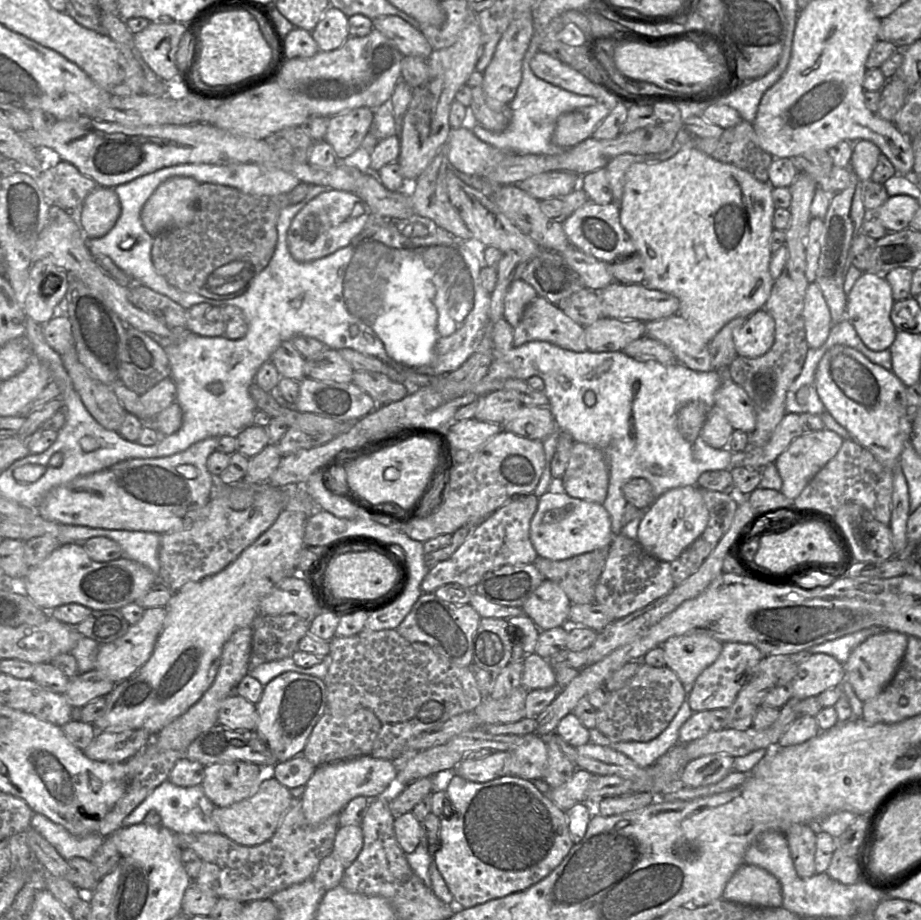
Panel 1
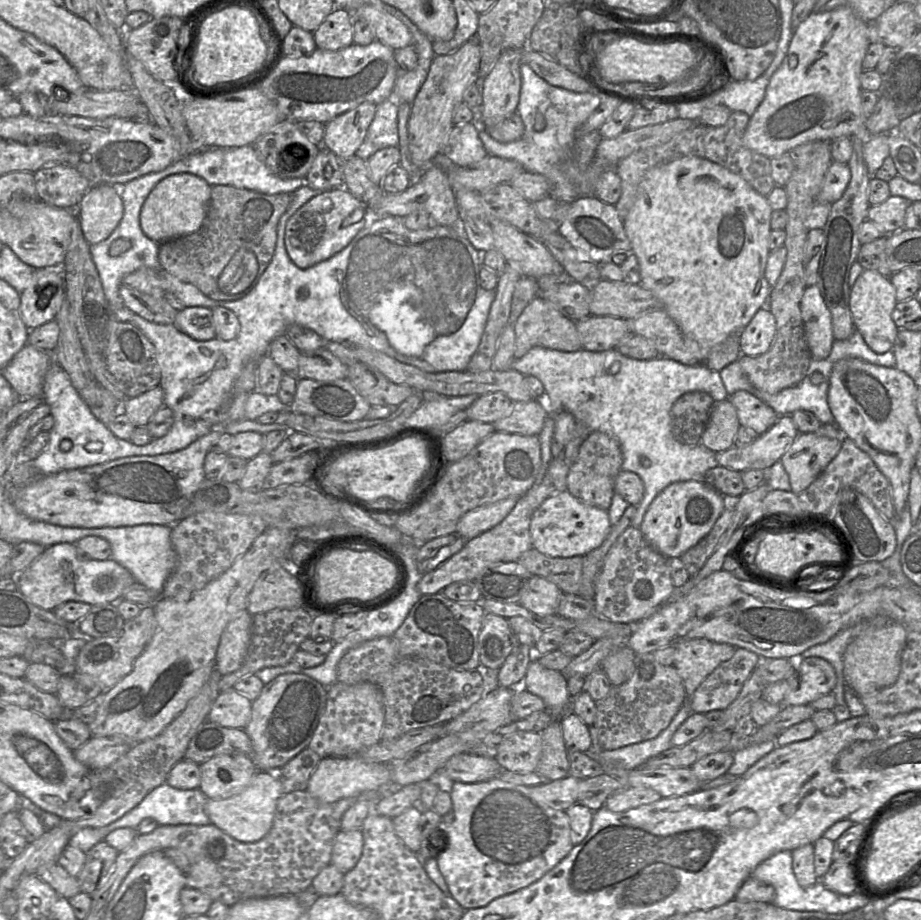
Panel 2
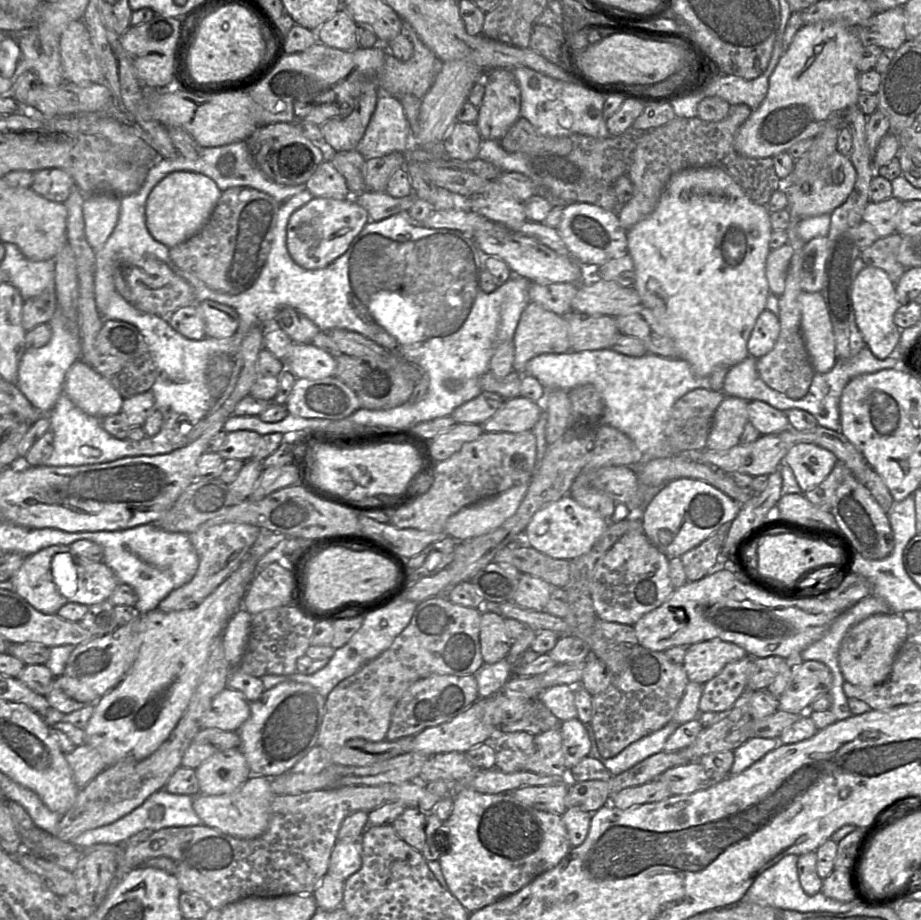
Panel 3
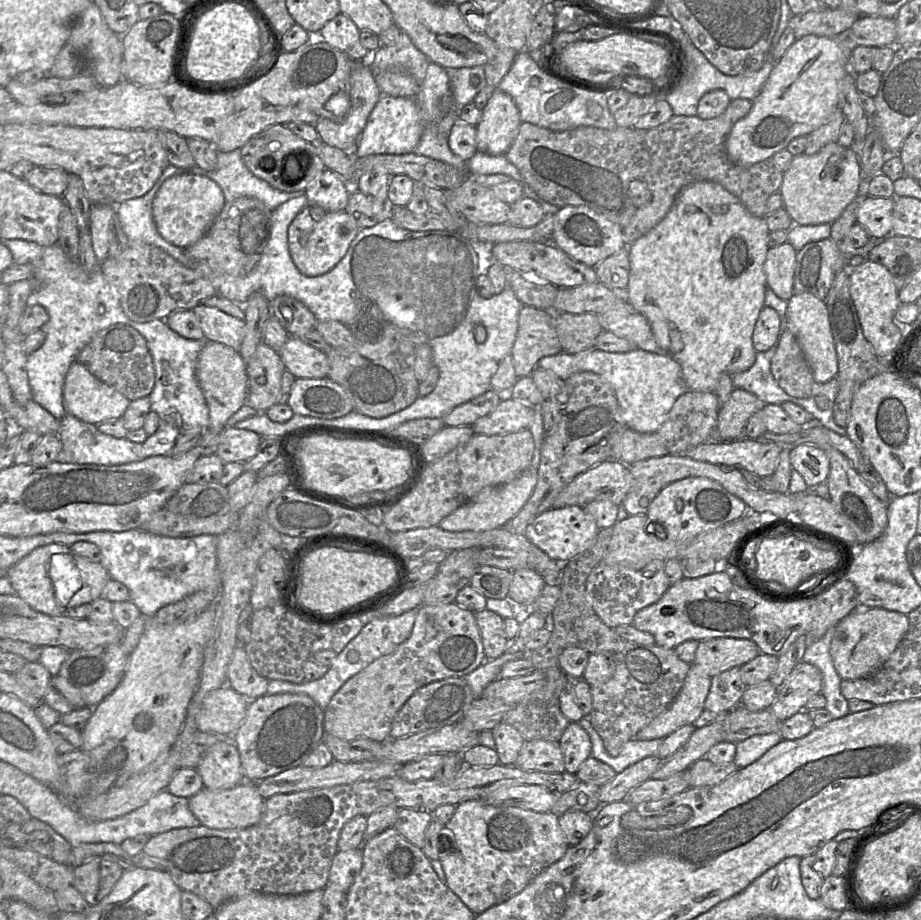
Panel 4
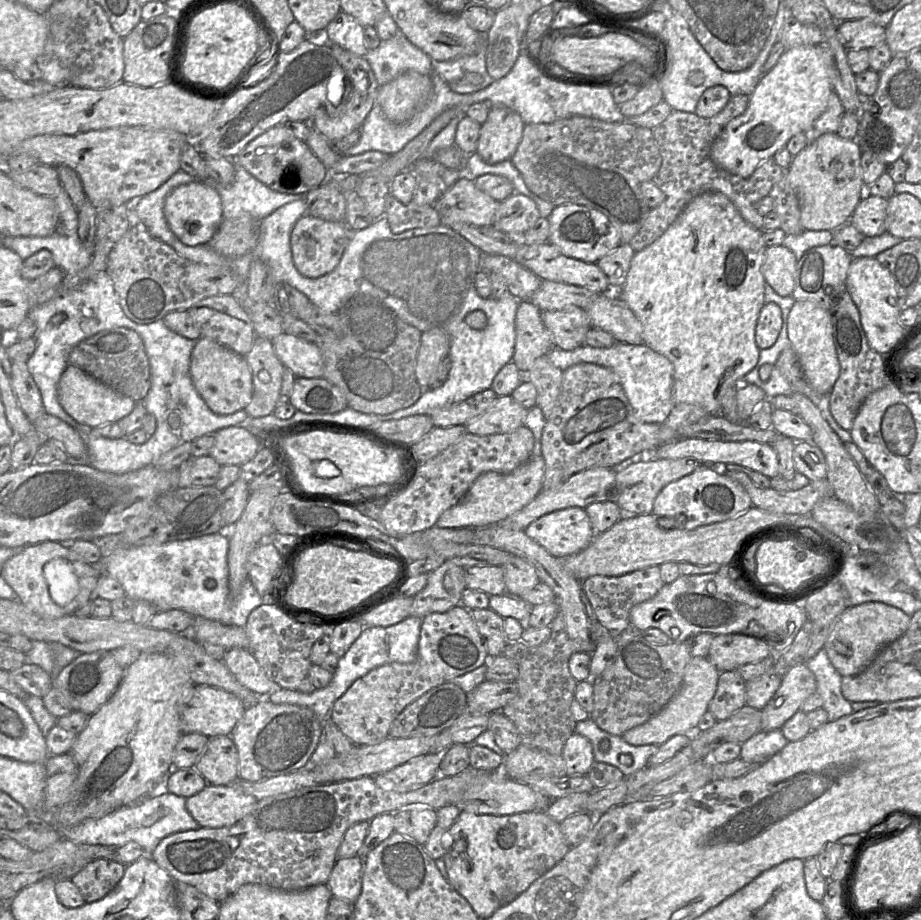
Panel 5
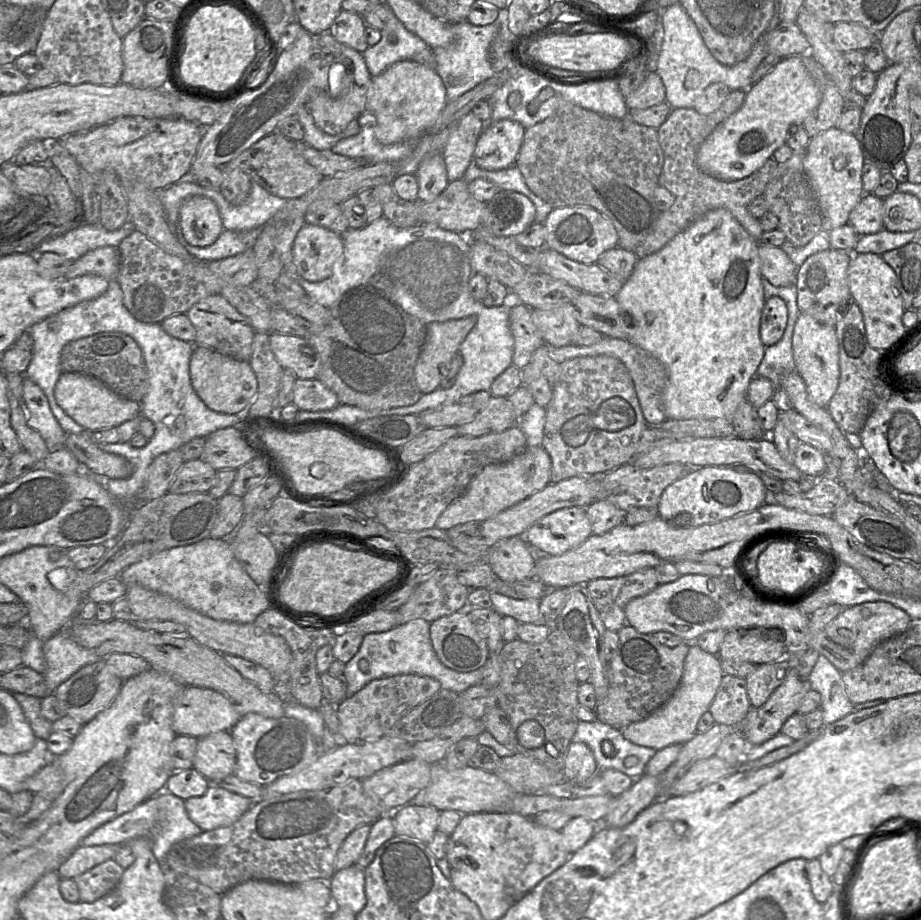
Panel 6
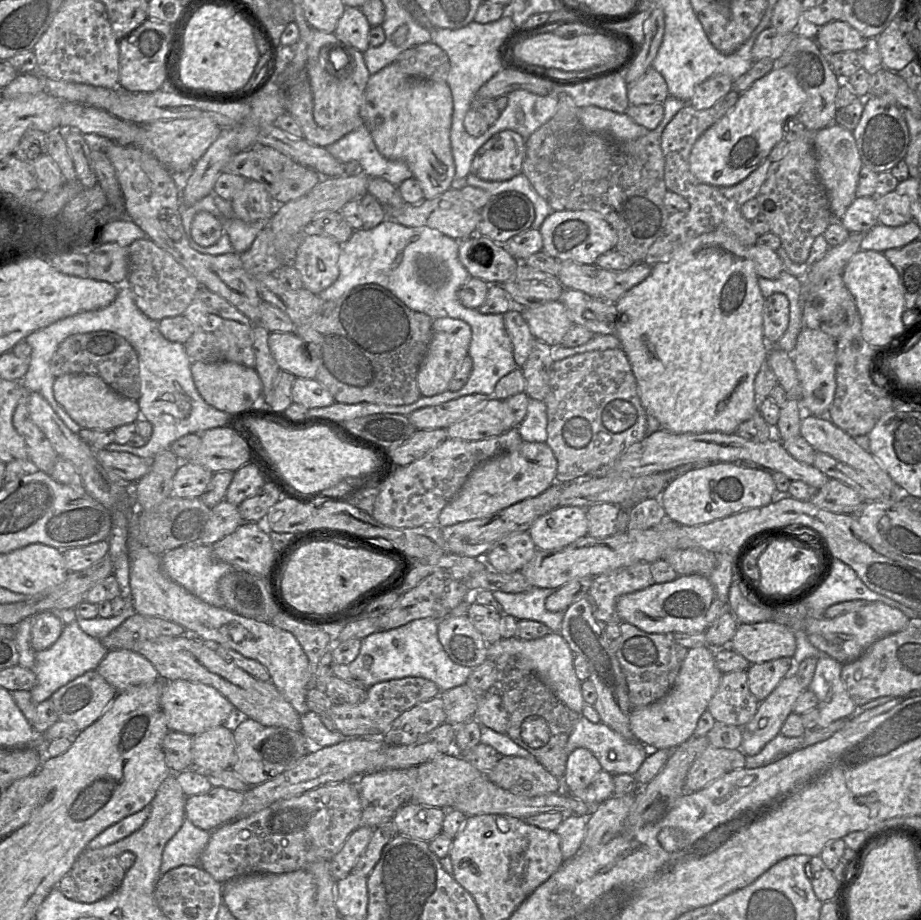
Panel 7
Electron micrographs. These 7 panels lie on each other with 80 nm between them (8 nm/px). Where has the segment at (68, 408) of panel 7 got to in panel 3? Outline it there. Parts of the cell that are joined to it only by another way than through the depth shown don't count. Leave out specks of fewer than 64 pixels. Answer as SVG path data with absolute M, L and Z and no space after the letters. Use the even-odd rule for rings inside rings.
M80 359L66 374L64 394L84 413L99 419L120 413L124 400L107 379Z

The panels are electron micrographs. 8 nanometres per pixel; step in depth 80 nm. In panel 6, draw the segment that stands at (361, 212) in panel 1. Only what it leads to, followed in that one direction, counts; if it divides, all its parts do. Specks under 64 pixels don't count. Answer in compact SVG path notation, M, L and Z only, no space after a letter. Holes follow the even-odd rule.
M305 223L294 240L293 263L299 275L307 281L323 281L331 276L343 248L343 236L324 227Z

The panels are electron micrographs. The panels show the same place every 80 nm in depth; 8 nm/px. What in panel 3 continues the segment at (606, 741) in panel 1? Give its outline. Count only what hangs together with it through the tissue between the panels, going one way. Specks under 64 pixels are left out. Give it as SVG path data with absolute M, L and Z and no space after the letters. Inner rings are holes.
M670 721L660 730L633 742L615 757L604 758L598 751L594 730L591 724L584 725L591 741L591 749L588 756L603 763L612 776L616 776L632 768L646 758L663 751L667 739L679 726L678 723Z

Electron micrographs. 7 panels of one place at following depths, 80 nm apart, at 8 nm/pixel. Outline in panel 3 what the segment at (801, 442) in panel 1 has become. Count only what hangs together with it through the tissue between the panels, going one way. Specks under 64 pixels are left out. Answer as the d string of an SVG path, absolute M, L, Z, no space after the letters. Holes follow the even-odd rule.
M811 443L795 444L783 460L793 471L802 492L818 486L830 474L837 461L832 452Z

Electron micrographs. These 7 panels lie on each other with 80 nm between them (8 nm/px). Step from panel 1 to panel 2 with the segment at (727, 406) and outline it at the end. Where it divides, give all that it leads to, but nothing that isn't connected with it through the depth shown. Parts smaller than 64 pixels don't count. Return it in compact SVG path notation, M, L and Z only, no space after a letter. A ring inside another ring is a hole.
M740 390L728 396L737 411L742 427L752 430L756 435L768 431L778 420L776 412L755 395Z

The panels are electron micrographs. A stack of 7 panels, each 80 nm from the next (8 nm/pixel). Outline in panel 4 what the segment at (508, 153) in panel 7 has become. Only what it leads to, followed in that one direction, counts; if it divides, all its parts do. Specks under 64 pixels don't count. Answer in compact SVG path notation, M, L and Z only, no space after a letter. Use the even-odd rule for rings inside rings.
M495 88L476 125L477 151L505 155L521 124L520 112L507 93Z

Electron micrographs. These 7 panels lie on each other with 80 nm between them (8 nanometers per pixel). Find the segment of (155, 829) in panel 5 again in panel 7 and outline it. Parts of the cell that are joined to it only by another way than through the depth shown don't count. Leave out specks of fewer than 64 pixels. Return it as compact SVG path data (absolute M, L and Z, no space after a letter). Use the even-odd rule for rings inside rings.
M150 804L106 828L93 838L87 847L90 849L102 848L130 836L144 825L149 814ZM185 817L179 831L167 842L163 849L160 866L161 874L183 865L198 866L200 856L209 842L210 835L211 833L196 827Z

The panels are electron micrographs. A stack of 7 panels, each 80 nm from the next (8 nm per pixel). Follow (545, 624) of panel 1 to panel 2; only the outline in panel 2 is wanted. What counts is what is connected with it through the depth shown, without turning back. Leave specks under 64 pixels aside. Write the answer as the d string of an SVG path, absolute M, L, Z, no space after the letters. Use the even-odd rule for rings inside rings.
M533 576L519 604L538 617L557 614L563 592L552 582Z

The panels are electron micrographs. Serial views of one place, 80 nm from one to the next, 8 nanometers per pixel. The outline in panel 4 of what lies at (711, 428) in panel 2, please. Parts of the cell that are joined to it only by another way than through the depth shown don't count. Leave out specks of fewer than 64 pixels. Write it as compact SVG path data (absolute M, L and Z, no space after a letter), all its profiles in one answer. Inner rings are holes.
M734 388L729 399L720 406L715 437L720 441L743 438L746 423L761 405L765 404L761 404L754 394Z

